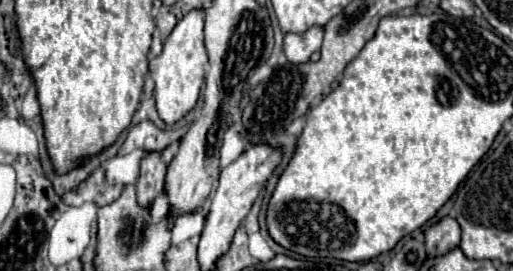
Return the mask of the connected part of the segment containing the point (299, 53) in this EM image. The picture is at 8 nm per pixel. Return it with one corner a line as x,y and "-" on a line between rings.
310,27
304,33
288,33
284,37
284,53
290,63
302,63
308,61
314,51
320,49
322,45
322,29
320,27

